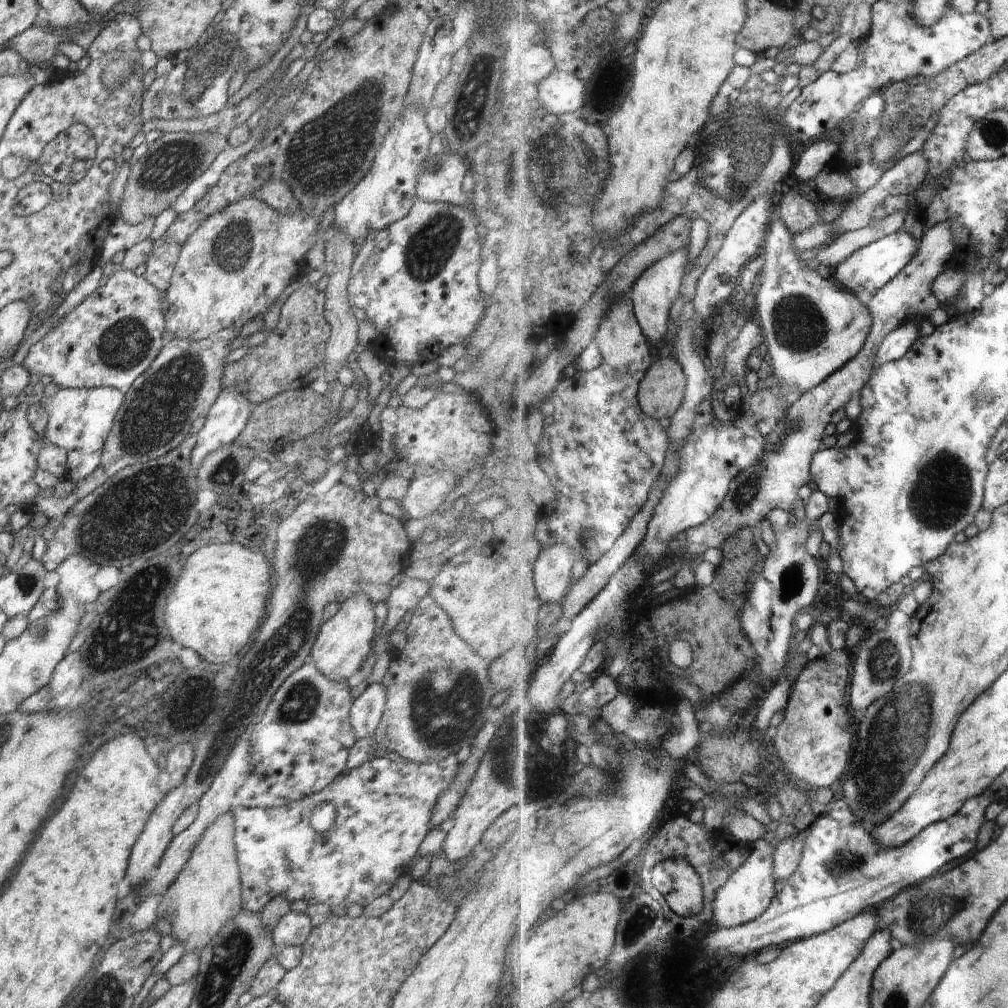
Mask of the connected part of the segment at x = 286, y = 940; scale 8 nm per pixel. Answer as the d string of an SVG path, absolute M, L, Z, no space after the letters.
M288 911L273 928L273 944L278 949L297 946L301 947L313 929L307 914Z

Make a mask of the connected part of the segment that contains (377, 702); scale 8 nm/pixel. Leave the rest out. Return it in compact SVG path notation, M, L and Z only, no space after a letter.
M372 683L353 699L350 724L358 739L372 737L386 708L387 698L382 683Z

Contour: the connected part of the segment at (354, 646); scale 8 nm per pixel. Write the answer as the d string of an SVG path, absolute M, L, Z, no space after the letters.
M355 595L342 604L334 617L321 624L309 660L330 680L346 681L363 667L368 658L375 638L374 630L376 630L376 619L373 604L368 596Z

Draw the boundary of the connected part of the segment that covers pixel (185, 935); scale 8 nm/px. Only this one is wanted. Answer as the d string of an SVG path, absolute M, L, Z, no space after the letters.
M233 813L220 815L220 818L204 831L202 838L192 851L192 856L187 860L178 878L168 888L165 900L158 905L156 916L160 920L164 918L172 925L170 936L174 939L175 944L184 946L183 955L195 952L200 956L203 948L207 947L220 932L220 929L242 909L241 876L236 847L233 843L234 833L235 818Z

